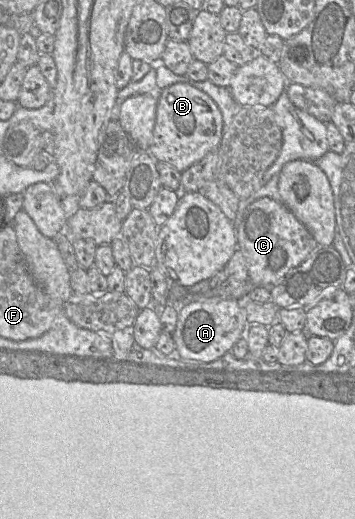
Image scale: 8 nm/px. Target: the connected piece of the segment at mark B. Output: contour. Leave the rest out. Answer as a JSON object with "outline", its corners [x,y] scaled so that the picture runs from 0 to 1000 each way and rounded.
{"outline":[[[496,160],[451,179],[417,291],[445,312],[476,316],[513,333],[592,293],[614,291],[625,254],[628,227],[606,197],[527,160]]]}

